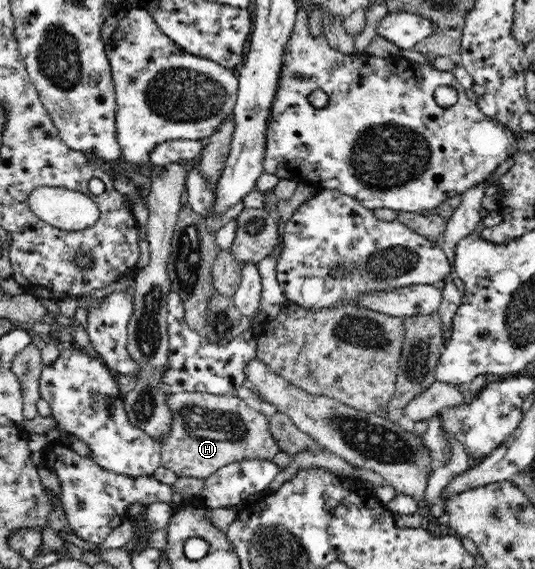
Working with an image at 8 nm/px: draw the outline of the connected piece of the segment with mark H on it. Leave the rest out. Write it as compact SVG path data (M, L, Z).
M170 391L165 402L171 411L171 424L169 432L161 441L161 465L174 471L180 478L206 479L228 463L254 458L273 460L275 455L282 452L279 443L269 430L267 416L254 408L250 408L243 399L236 395Z

